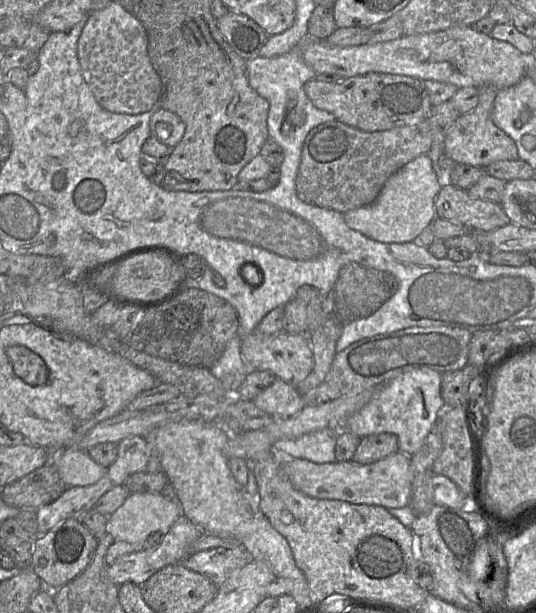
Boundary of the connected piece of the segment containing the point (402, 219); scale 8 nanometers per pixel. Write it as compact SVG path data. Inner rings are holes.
M426 154L420 155L389 177L371 204L345 212L344 221L351 229L375 241L411 242L436 218L435 199L442 185L431 159Z

